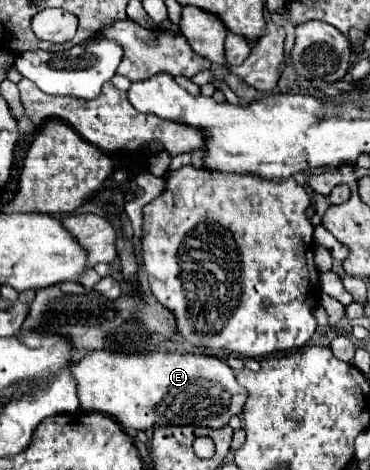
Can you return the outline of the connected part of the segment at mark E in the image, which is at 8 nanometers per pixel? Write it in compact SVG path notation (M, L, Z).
M90 351L80 361L70 363L68 369L76 379L80 409L114 417L128 435L168 423L214 429L224 427L230 417L240 413L246 401L246 389L234 379L230 365L210 355L178 355L162 351L124 355Z

